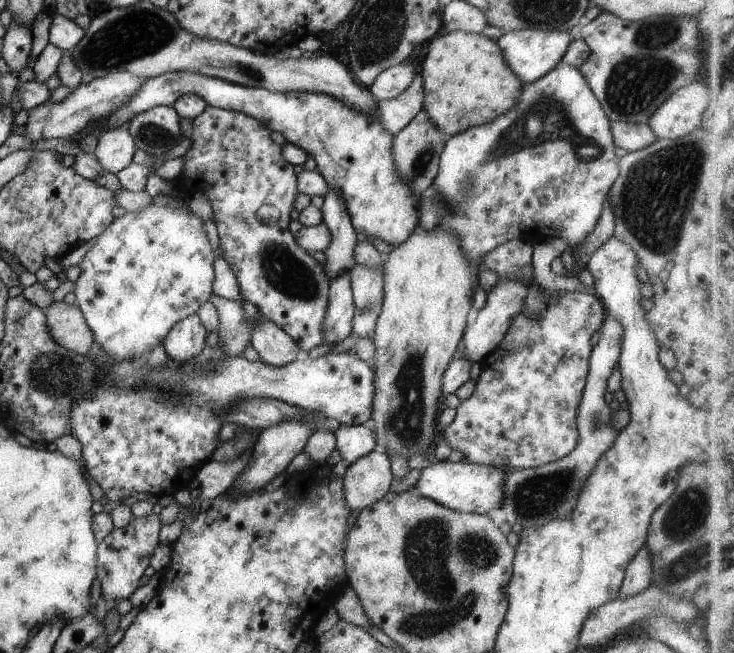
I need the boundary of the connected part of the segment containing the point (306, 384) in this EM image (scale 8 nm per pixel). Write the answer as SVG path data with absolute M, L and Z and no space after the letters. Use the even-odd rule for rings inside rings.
M215 331L208 333L204 347L195 359L179 363L167 356L160 372L149 370L146 366L148 352L130 361L116 361L105 351L94 358L100 372L92 381L90 394L70 408L70 434L82 444L81 459L85 462L86 472L103 490L105 501L121 505L125 498L137 492L147 492L160 498L163 495L173 496L179 489L187 489L196 471L209 460L218 444L217 433L222 416L236 402L251 397L277 399L303 411L317 413L325 419L333 418L339 425L363 425L369 420L374 374L368 363L355 354L344 351L315 359L300 355L293 362L277 368L259 360L251 362L241 356L225 355L220 349L218 334Z

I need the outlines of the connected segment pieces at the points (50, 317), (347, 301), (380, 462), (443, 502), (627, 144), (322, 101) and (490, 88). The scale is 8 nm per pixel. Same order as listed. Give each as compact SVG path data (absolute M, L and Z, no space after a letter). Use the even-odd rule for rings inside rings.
M53 301L44 315L49 334L58 345L83 356L88 354L94 340L77 305Z
M349 270L329 283L327 302L320 322L323 344L335 344L351 334L353 313Z
M379 449L365 453L348 465L342 476L344 503L350 512L373 504L389 491L392 480L387 454Z
M448 460L436 461L420 469L420 476L413 486L413 492L434 500L442 507L483 515L490 508L501 506L504 499L504 476L507 471L505 468L465 463L463 460L456 463Z
M610 123L613 144L625 152L638 151L656 140L647 123Z
M173 71L148 78L123 106L106 119L101 120L106 121L106 129L124 126L135 113L149 110L157 105L172 105L180 96L187 93L193 93L202 98L209 106L250 116L258 120L271 133L279 133L287 143L298 146L306 155L311 155L315 162L314 171L320 174L327 186L337 191L345 201L351 226L357 234L380 238L383 242L397 247L414 232L418 224L419 198L412 193L409 185L398 175L394 167L390 150L394 136L385 130L379 116L355 112L337 97L312 92L274 93L262 88L228 83L197 73Z
M465 31L441 33L440 36L429 40L427 54L421 62L420 75L422 76L422 109L425 109L433 126L445 134L445 138L463 132L469 127L488 123L496 116L508 111L517 100L523 86L504 61L504 56L496 42L482 34Z

